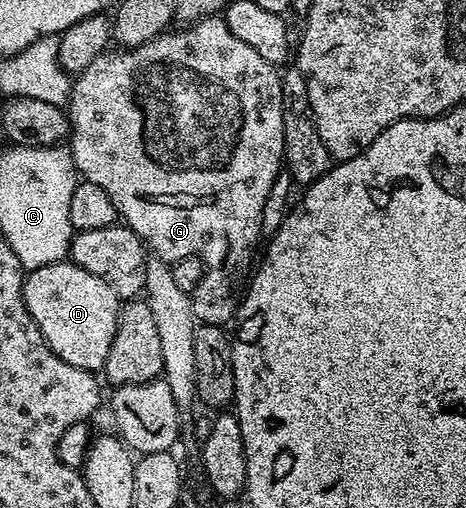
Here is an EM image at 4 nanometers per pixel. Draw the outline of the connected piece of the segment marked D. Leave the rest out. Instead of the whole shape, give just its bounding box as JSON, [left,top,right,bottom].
[24,260,122,372]

